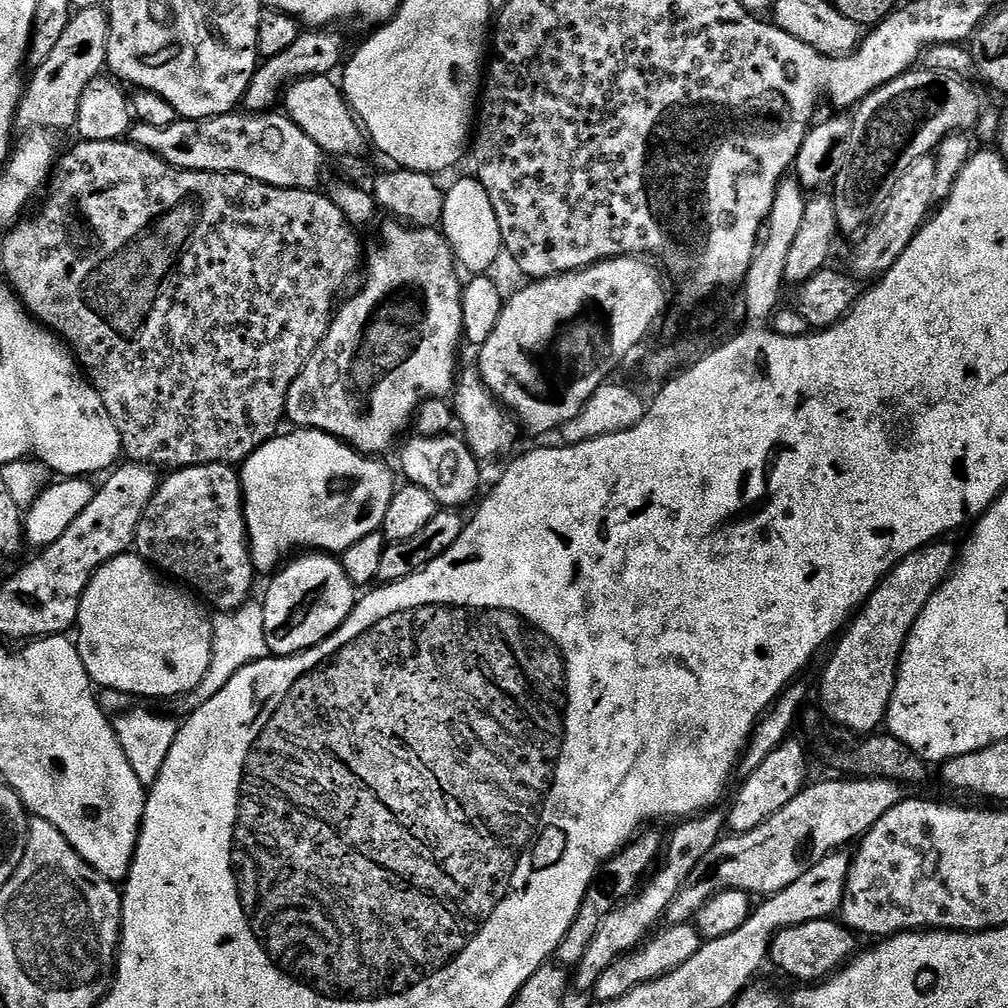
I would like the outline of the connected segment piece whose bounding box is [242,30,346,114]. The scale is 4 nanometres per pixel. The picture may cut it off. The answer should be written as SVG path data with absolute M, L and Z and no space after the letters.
M304 30L294 42L294 46L290 46L290 50L286 50L282 54L278 54L274 58L264 60L256 69L256 73L252 76L250 86L244 92L242 101L243 107L252 114L264 114L269 110L277 107L278 101L281 99L282 93L287 89L288 85L294 80L302 80L305 76L332 76L333 73L341 67L342 61L345 59L344 40L340 36L335 36L332 30Z

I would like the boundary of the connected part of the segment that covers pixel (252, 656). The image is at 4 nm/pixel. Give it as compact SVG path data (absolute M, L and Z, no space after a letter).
M249 602L237 608L235 612L217 615L212 620L210 670L206 678L202 678L200 685L188 693L186 697L188 712L198 710L206 702L210 702L210 698L214 698L214 694L218 694L218 690L222 690L222 686L226 686L226 682L230 682L230 678L238 674L238 670L259 660L268 659L270 653L266 644L266 635L263 634L263 608L263 603Z

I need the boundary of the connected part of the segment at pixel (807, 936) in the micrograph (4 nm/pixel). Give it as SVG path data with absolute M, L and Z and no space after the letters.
M839 919L802 922L798 926L781 928L772 940L770 960L771 963L776 963L786 975L793 976L796 980L820 982L843 968L852 959L857 951L856 940L857 937L853 932L845 928Z

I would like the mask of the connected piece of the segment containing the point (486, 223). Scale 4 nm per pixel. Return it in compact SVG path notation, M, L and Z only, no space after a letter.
M474 176L462 178L450 188L447 187L444 202L440 228L456 256L457 263L473 275L483 275L491 271L490 268L500 254L503 255L504 239L492 198L486 194L485 187Z

